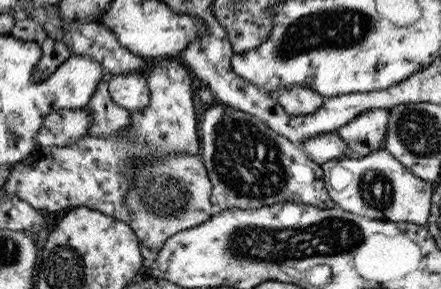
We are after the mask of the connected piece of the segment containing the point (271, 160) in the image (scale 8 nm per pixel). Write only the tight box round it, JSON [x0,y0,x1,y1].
[198,105,334,212]

